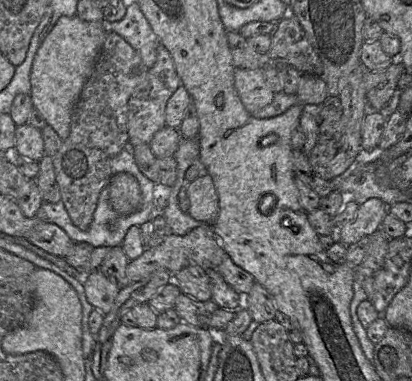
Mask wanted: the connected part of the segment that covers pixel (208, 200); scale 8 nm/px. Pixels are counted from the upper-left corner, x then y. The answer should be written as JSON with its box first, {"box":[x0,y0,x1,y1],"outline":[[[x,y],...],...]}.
{"box":[187,172,219,226],"outline":[[[207,172],[198,176],[187,187],[187,195],[190,200],[188,214],[197,221],[213,226],[219,212],[219,198],[212,177]]]}

